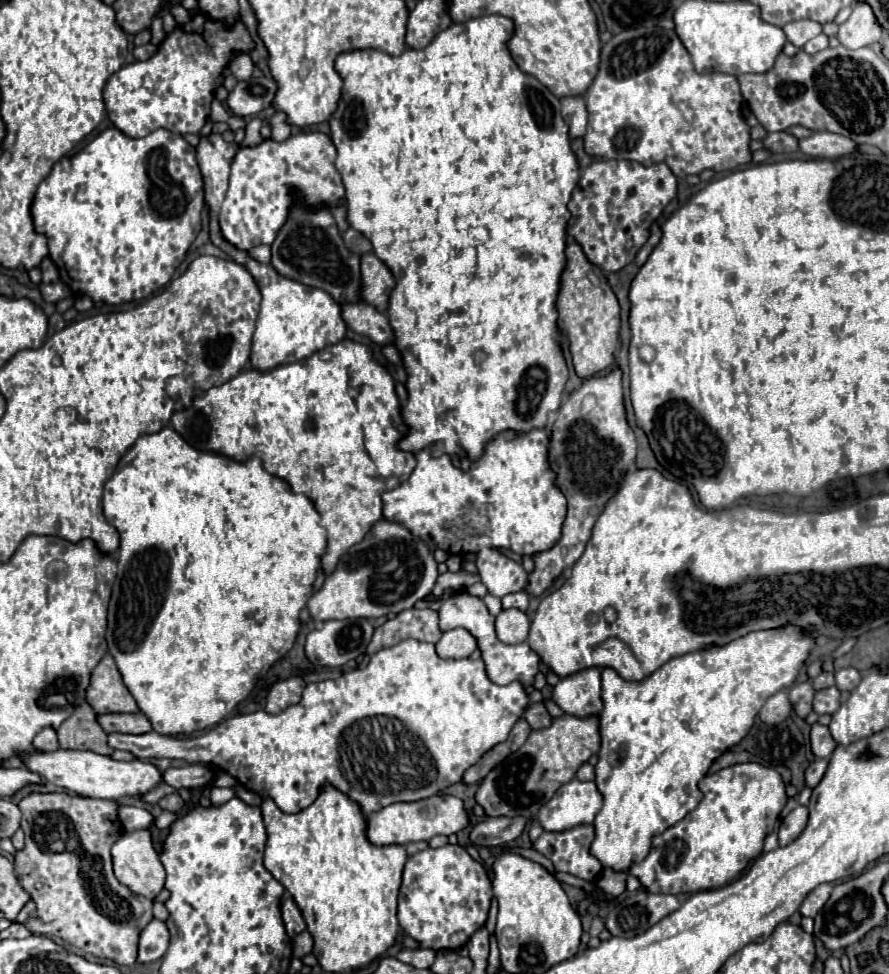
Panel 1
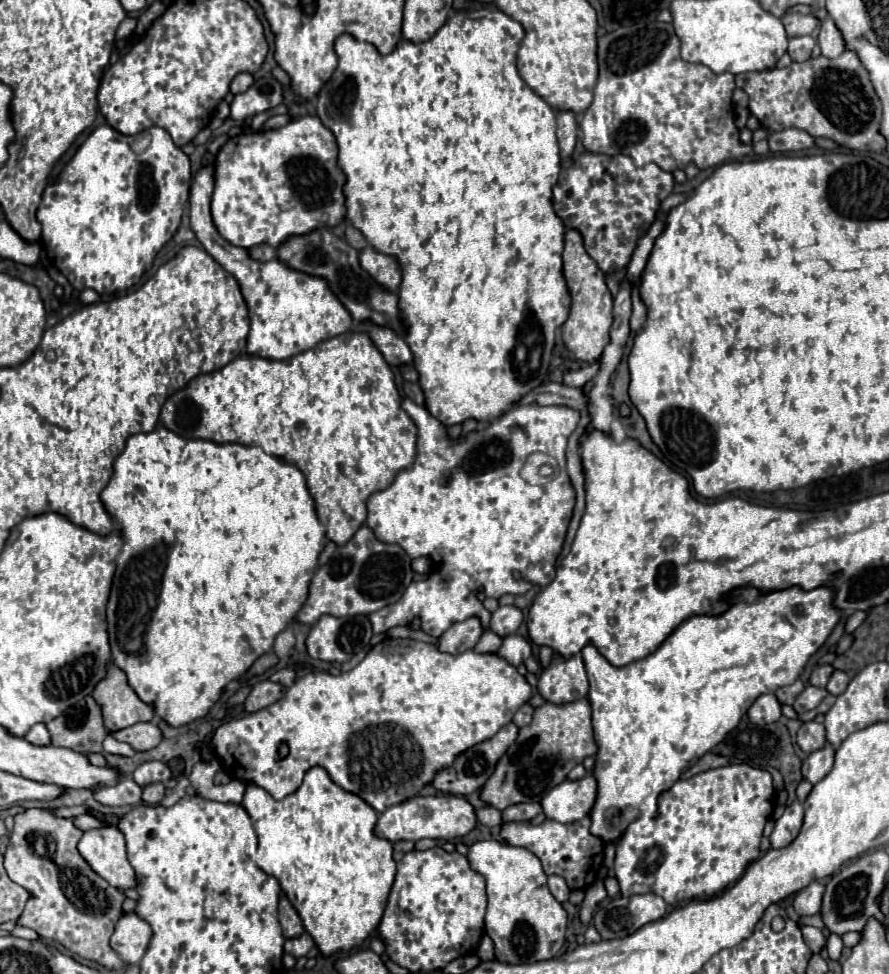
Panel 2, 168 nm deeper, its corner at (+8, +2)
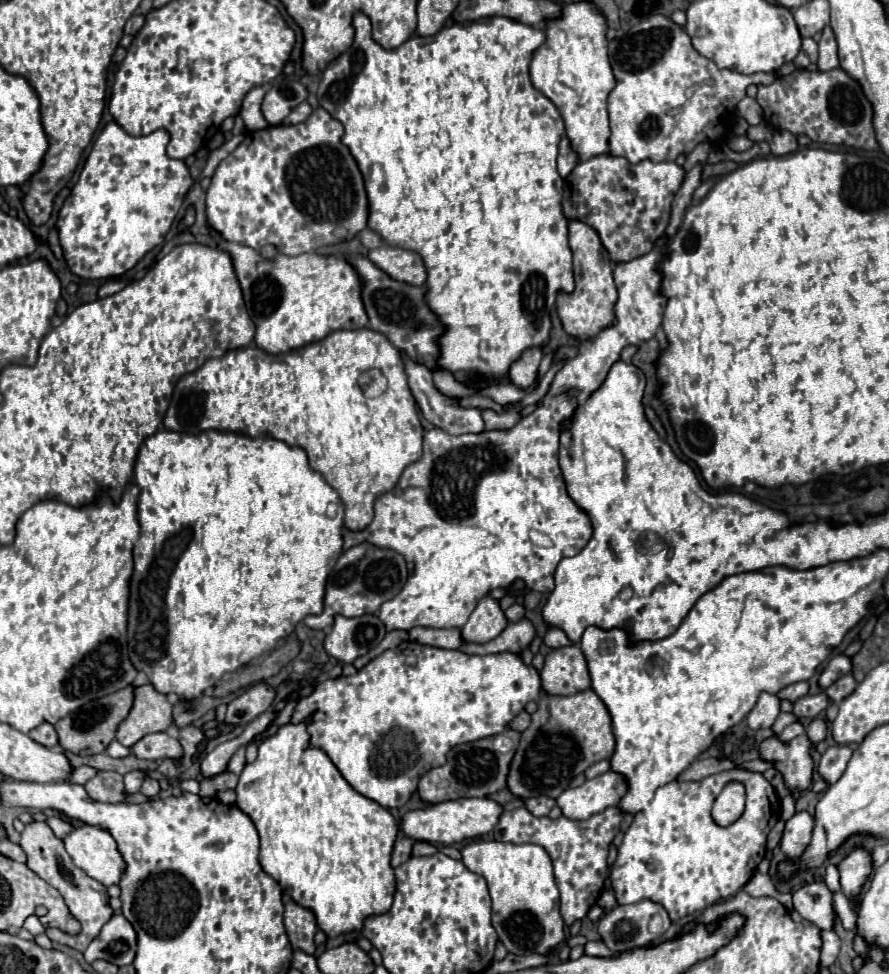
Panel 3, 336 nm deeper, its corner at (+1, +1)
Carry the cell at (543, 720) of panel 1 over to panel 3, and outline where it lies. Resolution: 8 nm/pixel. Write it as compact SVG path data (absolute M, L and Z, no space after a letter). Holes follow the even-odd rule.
M523 710L523 712L519 712L519 714L509 722L509 728L511 728L511 730L517 730L517 732L523 732L529 722L531 722L531 716Z

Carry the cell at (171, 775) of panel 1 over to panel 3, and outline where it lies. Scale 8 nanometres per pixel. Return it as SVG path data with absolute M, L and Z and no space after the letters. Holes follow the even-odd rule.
M133 770L123 776L123 782L125 782L125 794L135 794L143 784L143 774L139 770Z

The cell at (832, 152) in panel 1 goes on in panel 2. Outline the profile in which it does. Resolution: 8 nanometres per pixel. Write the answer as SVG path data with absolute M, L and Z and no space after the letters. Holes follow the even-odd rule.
M784 129L778 133L770 133L768 143L772 153L786 153L786 151L800 151L814 147L814 137L800 129Z

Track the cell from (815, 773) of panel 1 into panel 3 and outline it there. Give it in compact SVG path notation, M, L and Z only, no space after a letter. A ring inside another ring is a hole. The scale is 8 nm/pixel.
M849 746L827 748L827 752L821 756L821 762L819 762L819 774L829 784L835 784L841 778L841 774L845 772L845 766L851 760L851 754L853 754L853 750Z

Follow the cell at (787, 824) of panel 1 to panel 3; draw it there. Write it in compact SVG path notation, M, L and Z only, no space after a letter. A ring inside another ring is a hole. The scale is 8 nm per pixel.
M797 812L785 824L785 832L781 838L781 852L787 858L799 858L811 842L811 832L813 832L813 818L807 812Z

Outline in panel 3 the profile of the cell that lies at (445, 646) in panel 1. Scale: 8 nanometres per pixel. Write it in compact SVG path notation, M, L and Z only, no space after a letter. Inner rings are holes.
M485 596L479 600L477 608L473 610L473 614L469 616L467 624L461 628L463 640L465 642L489 642L493 638L497 638L505 626L507 626L507 618L505 612L501 610L499 602L493 600L491 596Z

